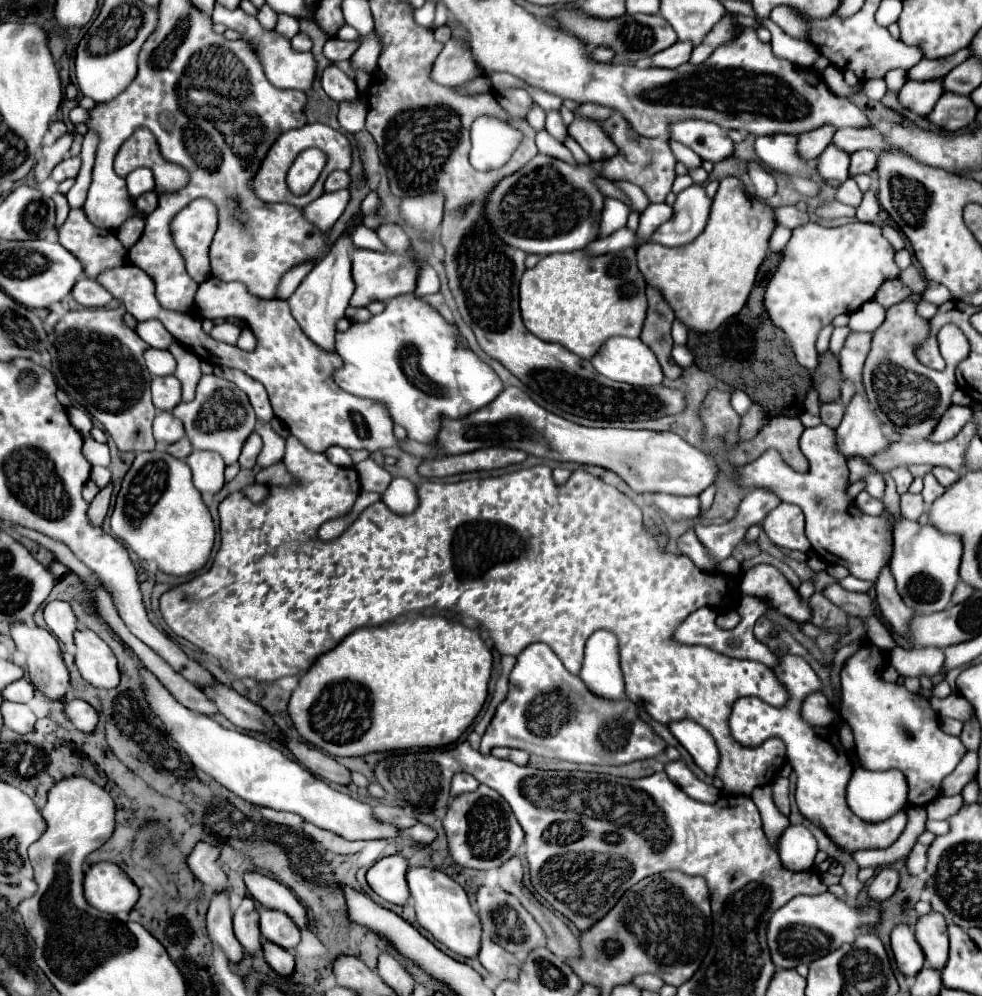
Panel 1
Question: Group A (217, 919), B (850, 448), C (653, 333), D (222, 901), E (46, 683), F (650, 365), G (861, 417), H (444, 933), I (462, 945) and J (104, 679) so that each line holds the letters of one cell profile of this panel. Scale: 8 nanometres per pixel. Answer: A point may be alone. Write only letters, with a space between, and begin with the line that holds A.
A D
B G
C
E
F
H I
J

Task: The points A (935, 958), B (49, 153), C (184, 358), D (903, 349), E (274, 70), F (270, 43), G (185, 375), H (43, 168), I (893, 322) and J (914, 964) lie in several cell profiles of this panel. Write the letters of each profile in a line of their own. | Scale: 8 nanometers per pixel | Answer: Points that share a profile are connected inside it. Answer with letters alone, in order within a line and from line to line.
A
B H
C G
D I
E F
J

